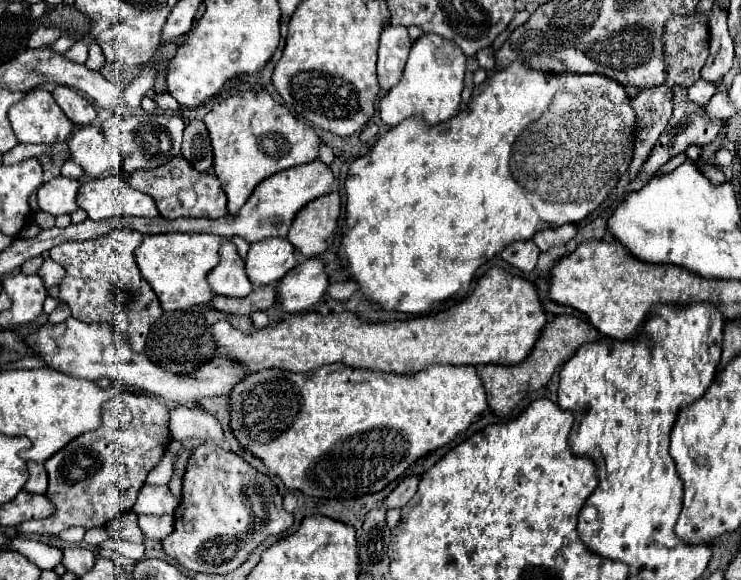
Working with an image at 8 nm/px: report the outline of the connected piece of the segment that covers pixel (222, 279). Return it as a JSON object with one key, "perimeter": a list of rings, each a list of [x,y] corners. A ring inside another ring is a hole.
{"perimeter":[[[224,239],[220,249],[220,263],[210,271],[208,283],[216,295],[226,297],[246,297],[254,287],[244,271],[244,261],[240,259],[236,245]]]}

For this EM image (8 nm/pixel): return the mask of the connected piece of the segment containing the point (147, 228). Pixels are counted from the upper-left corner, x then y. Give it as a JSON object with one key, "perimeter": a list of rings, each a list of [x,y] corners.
{"perimeter":[[[316,159],[312,163],[296,165],[296,167],[290,167],[286,171],[270,175],[266,181],[256,185],[254,193],[248,197],[246,205],[236,215],[224,215],[222,219],[214,219],[214,221],[212,219],[174,219],[174,221],[168,221],[162,217],[156,217],[156,219],[126,217],[126,219],[120,219],[120,227],[136,229],[142,235],[156,235],[156,233],[168,233],[168,231],[202,231],[202,233],[216,233],[222,237],[240,235],[250,243],[262,241],[268,237],[286,237],[296,213],[304,205],[308,205],[310,201],[318,199],[320,195],[328,195],[334,189],[332,187],[334,181],[336,179],[334,179],[330,167]]]}

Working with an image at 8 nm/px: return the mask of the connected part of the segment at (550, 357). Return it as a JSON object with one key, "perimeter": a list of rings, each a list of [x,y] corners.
{"perimeter":[[[558,315],[546,323],[534,349],[522,363],[518,365],[476,365],[476,371],[486,391],[486,401],[488,401],[490,411],[496,413],[498,417],[508,415],[516,407],[516,403],[526,397],[528,391],[536,391],[544,387],[550,381],[556,367],[568,361],[580,345],[594,341],[594,339],[600,339],[600,333],[588,321],[582,321],[572,315]]]}

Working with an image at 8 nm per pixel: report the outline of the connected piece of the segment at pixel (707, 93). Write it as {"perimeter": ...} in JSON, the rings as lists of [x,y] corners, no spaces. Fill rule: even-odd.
{"perimeter":[[[696,81],[692,87],[688,87],[688,99],[692,103],[698,103],[698,105],[704,105],[712,99],[712,95],[716,93],[716,83],[708,83],[708,81]]]}

